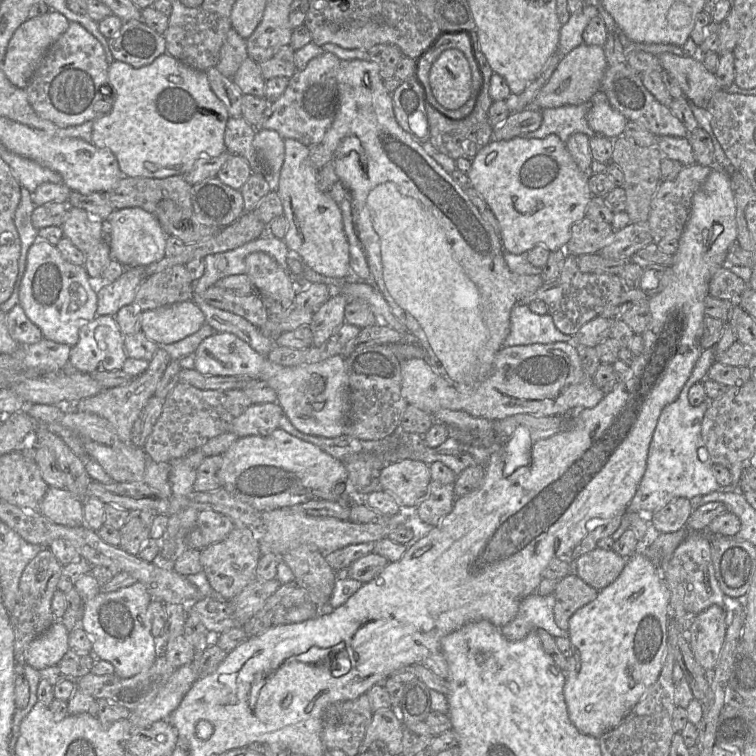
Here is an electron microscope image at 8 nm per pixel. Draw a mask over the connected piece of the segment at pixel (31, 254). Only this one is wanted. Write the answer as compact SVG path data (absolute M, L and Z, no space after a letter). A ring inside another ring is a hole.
M38 239L29 249L26 270L19 292L19 304L26 316L41 330L43 339L75 346L80 328L97 316L95 284L84 266L65 260L56 246Z

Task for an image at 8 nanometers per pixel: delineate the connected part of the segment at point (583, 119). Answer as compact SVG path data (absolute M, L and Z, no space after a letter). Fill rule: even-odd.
M598 91L590 101L580 105L565 105L543 109L541 126L522 137L543 139L550 134L555 134L564 143L574 133L584 133L592 138L596 133L588 125L587 113L593 105L600 102L608 102L606 94L602 91Z

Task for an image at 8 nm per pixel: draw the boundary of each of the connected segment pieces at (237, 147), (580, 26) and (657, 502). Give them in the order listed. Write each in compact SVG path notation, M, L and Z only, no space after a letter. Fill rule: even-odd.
M230 117L225 130L224 143L226 150L232 155L244 157L252 173L263 173L253 140L256 130L242 117Z
M584 5L581 11L570 15L567 23L560 30L557 52L561 57L584 43L583 32L590 20L598 15L599 10L593 5Z
M703 349L678 398L663 408L650 443L644 475L626 513L622 515L620 526L611 535L615 541L630 527L629 513L653 513L678 497L690 500L696 496L704 496L715 491L737 489L722 487L717 483L712 471L713 463L703 441L702 420L712 403L712 399L707 397L696 407L692 406L688 399L690 388L707 377L708 371L715 361L714 349Z

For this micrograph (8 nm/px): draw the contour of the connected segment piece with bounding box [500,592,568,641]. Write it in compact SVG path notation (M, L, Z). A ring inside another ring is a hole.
M533 592L523 599L514 619L500 628L502 635L509 641L519 641L533 630L544 629L554 638L567 637L568 632L555 623L554 606L553 593L540 596Z

